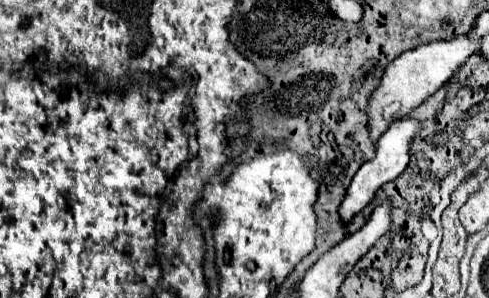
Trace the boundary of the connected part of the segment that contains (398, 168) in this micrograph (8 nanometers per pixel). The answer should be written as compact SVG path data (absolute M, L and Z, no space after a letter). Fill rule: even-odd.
M403 117L403 119L395 121L395 123L379 137L377 147L375 147L375 153L377 153L377 155L375 155L371 161L363 163L361 169L355 173L353 183L349 185L347 195L345 195L345 199L343 199L341 207L339 207L339 215L341 215L343 221L349 221L355 213L359 213L359 211L375 197L375 191L377 191L381 185L385 185L385 183L397 179L397 177L405 171L405 167L409 165L409 159L411 159L411 153L409 153L409 151L411 151L411 145L413 145L413 141L415 141L415 137L419 135L421 129L423 129L423 123L421 123L421 121L417 121L417 119L413 119L413 117Z

